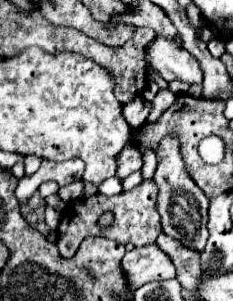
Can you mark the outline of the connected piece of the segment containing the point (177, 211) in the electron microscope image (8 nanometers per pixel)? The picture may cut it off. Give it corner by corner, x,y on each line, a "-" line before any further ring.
167,134
167,138
163,138
163,142
159,144
157,162
159,164
157,164
157,172
155,172
153,180
155,180
157,188
159,188
157,210
161,214
163,232
167,236
179,240
181,244
189,246
189,248
203,250
205,242
209,238
209,230
207,230
209,198
191,180
191,174
187,174
187,168
185,168
185,162
183,162
183,154
181,154
181,146
179,146
179,138
175,134

